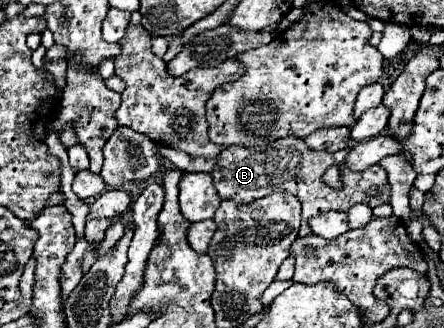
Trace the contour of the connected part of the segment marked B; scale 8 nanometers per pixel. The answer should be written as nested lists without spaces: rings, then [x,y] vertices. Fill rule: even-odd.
[[[280,138],[278,142],[274,142],[270,146],[258,146],[258,148],[228,146],[226,150],[222,150],[218,154],[216,166],[212,170],[212,178],[214,178],[214,186],[220,194],[220,198],[230,198],[230,200],[242,202],[242,204],[252,202],[256,198],[264,198],[272,192],[288,192],[288,194],[298,196],[298,200],[302,204],[300,236],[308,236],[310,234],[308,220],[312,216],[318,216],[328,210],[348,210],[356,202],[364,202],[366,198],[370,198],[370,194],[368,194],[370,188],[380,190],[380,194],[374,196],[374,206],[386,204],[390,198],[390,184],[386,178],[386,170],[380,164],[376,164],[374,170],[372,168],[362,170],[362,172],[346,170],[342,166],[342,162],[344,162],[348,150],[350,148],[344,148],[334,154],[318,152],[318,150],[308,148],[304,144],[304,140],[300,140],[300,138]],[[334,164],[342,166],[342,170],[340,170],[342,188],[330,188],[322,180],[324,172]]]

